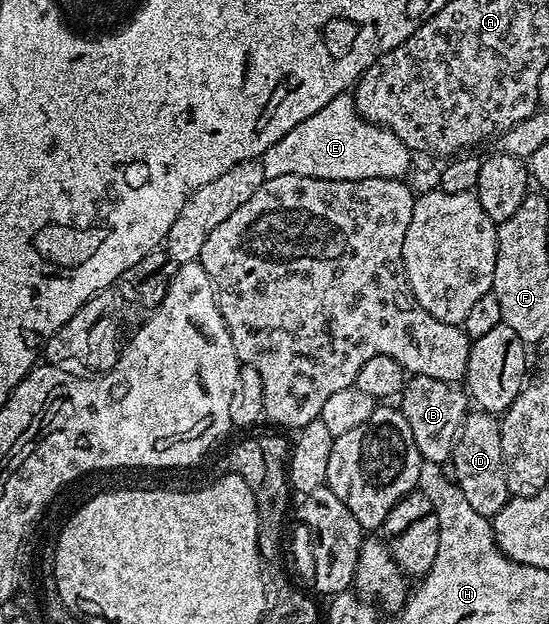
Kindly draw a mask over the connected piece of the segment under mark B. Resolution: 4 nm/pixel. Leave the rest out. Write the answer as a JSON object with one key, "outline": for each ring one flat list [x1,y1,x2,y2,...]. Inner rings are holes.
{"outline":[[422,375,406,378,399,396,399,410,403,417,407,417,407,425,411,425,411,437,415,437,415,445,422,460,427,463,445,465,450,462,453,446,457,443,470,407,470,400,460,386]]}

